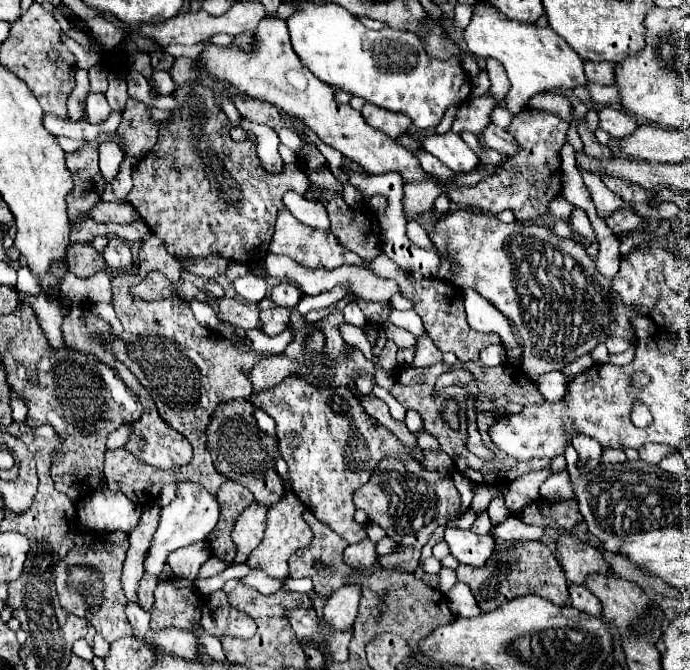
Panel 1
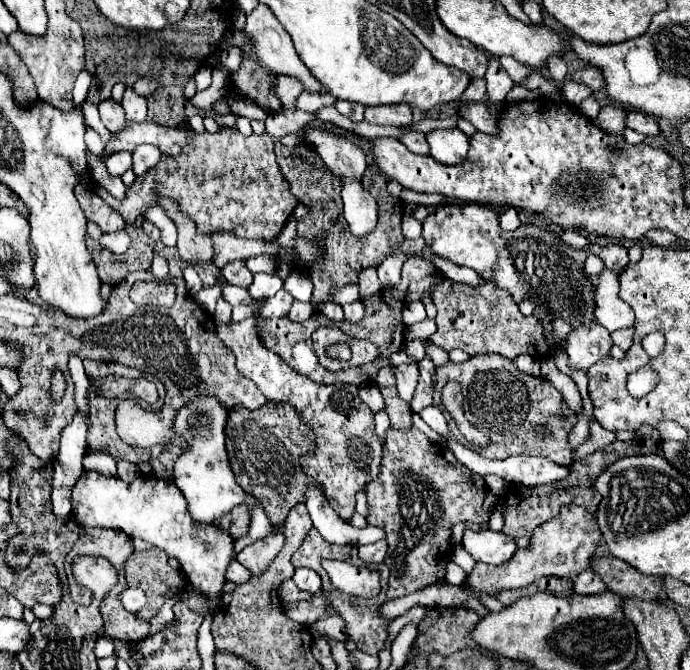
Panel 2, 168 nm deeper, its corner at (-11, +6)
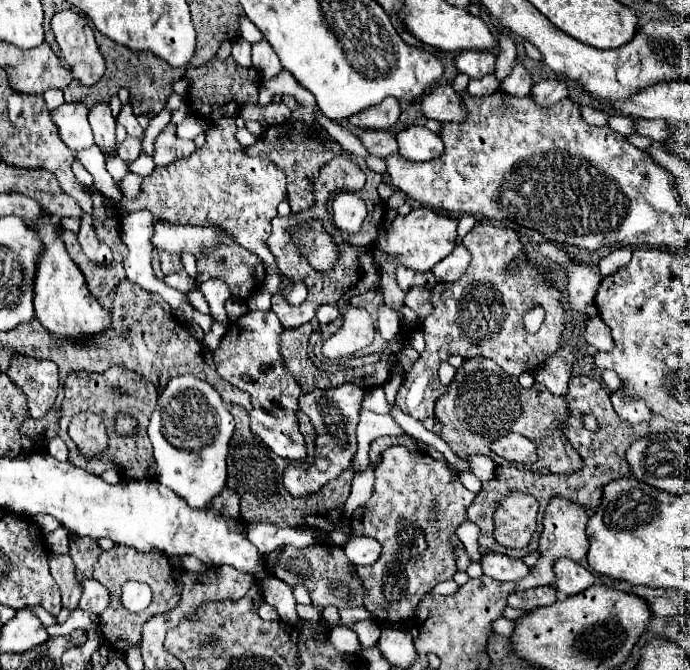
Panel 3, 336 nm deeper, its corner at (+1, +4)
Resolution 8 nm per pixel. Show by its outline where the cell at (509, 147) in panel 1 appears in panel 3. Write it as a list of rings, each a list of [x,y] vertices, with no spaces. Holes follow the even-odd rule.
[[[448,82],[434,84],[430,92],[422,94],[422,112],[426,118],[438,122],[452,122],[464,118],[460,94],[456,94]]]

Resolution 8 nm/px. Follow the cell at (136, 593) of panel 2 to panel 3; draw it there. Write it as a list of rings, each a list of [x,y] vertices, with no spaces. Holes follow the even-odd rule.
[[[82,580],[82,598],[80,608],[90,614],[100,614],[104,608],[108,608],[108,590],[96,582],[96,580]]]

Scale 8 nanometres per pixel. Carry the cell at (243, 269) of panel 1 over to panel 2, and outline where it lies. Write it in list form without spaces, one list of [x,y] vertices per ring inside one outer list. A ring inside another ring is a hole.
[[[234,260],[234,262],[228,262],[224,268],[222,268],[222,274],[224,278],[234,284],[234,286],[240,286],[240,288],[248,288],[252,284],[252,272],[248,270],[246,262],[244,260]]]

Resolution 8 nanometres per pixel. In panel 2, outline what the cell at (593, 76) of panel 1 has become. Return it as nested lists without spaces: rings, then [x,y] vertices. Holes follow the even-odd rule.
[[[588,66],[588,68],[584,68],[584,70],[578,70],[578,72],[572,76],[572,80],[576,80],[576,82],[582,80],[582,84],[590,86],[592,90],[600,90],[600,88],[606,86],[604,74],[602,74],[602,70],[596,68],[596,66]]]

